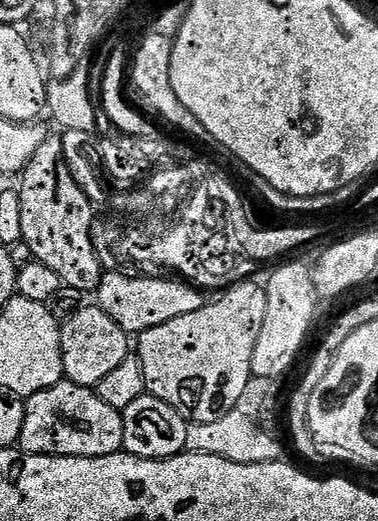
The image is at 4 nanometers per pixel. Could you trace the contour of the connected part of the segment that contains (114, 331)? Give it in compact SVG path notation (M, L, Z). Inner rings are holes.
M81 308L69 321L61 324L61 370L70 384L96 389L97 384L130 354L130 333L119 327L102 308Z

